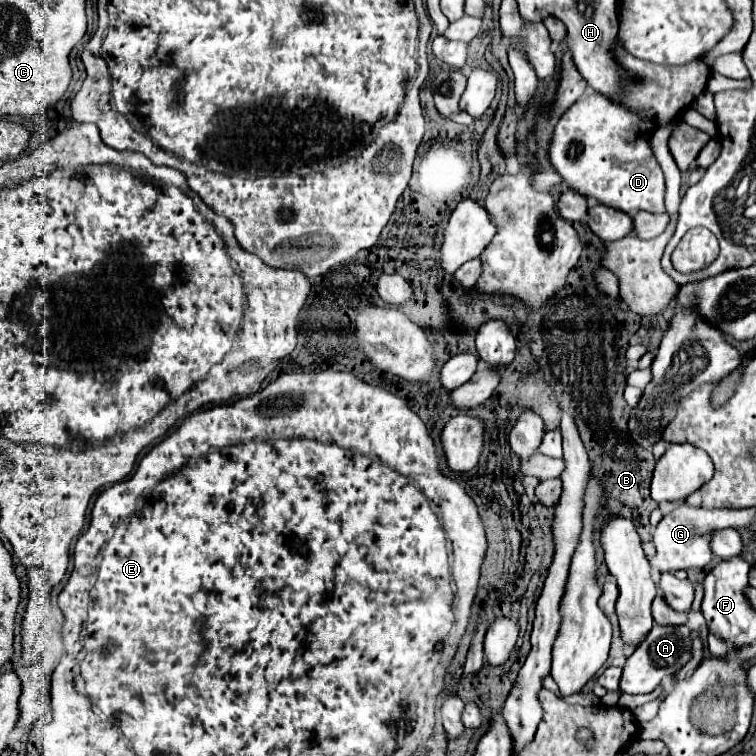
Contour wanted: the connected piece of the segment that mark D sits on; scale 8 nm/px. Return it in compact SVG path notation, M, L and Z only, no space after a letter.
M586 92L558 120L548 158L568 190L622 212L666 212L664 176L648 150L654 122L644 122L636 112L620 108L600 92Z

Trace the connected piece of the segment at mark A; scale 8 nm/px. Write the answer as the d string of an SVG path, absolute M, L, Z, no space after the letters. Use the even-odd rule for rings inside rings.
M654 624L654 628L644 638L644 642L640 642L634 654L626 660L620 678L620 690L626 694L648 694L656 690L664 676L678 672L690 660L690 646L692 646L690 630L686 626L658 628L658 624Z

